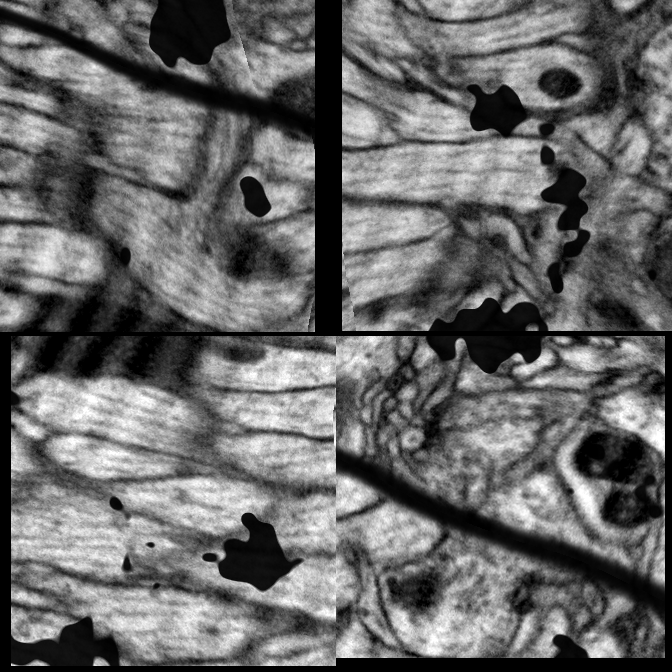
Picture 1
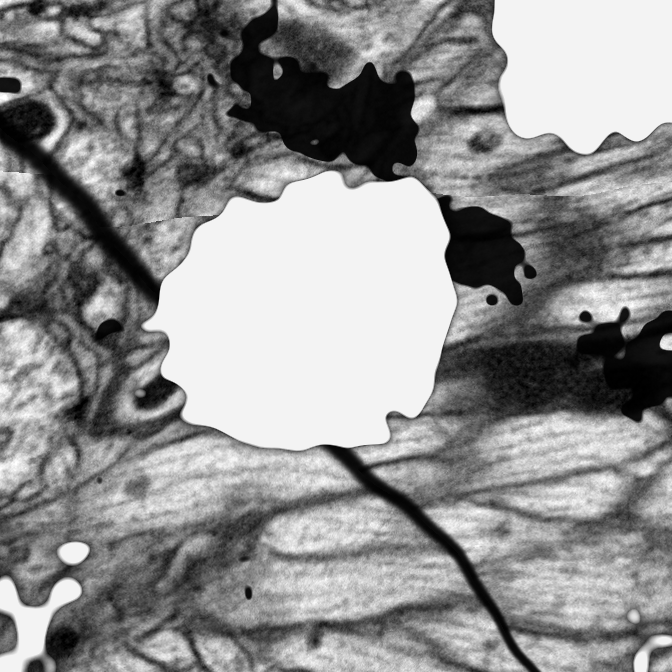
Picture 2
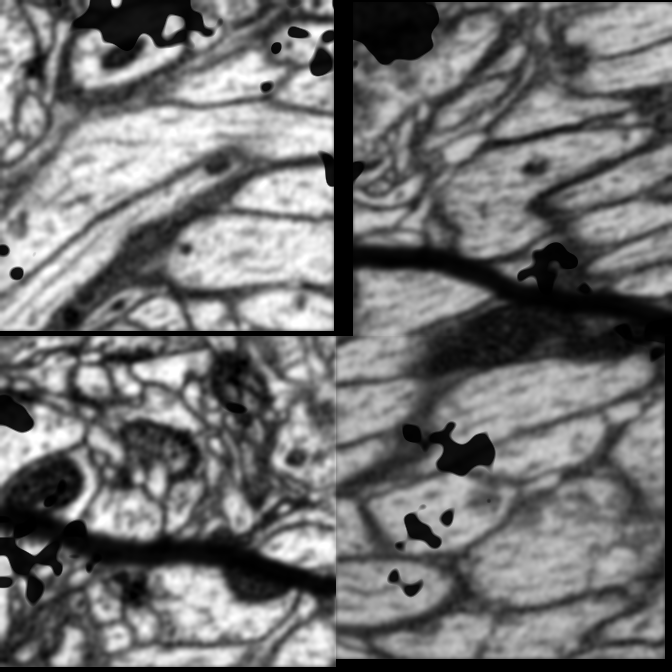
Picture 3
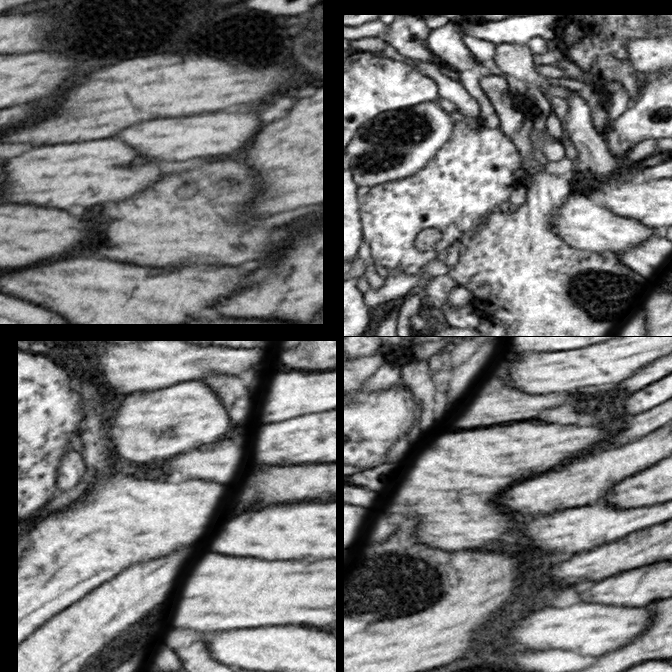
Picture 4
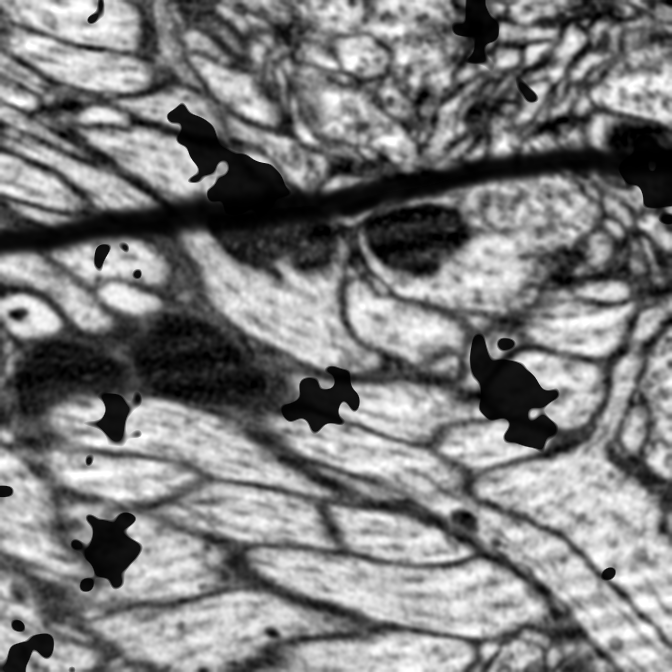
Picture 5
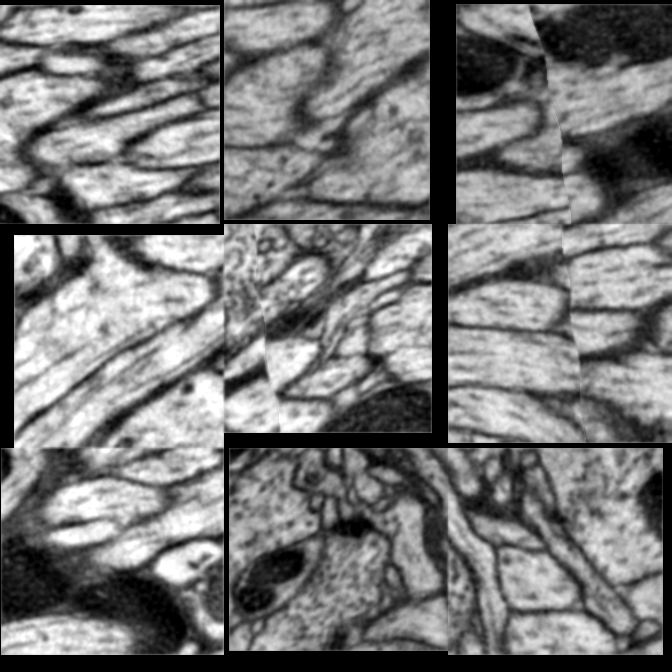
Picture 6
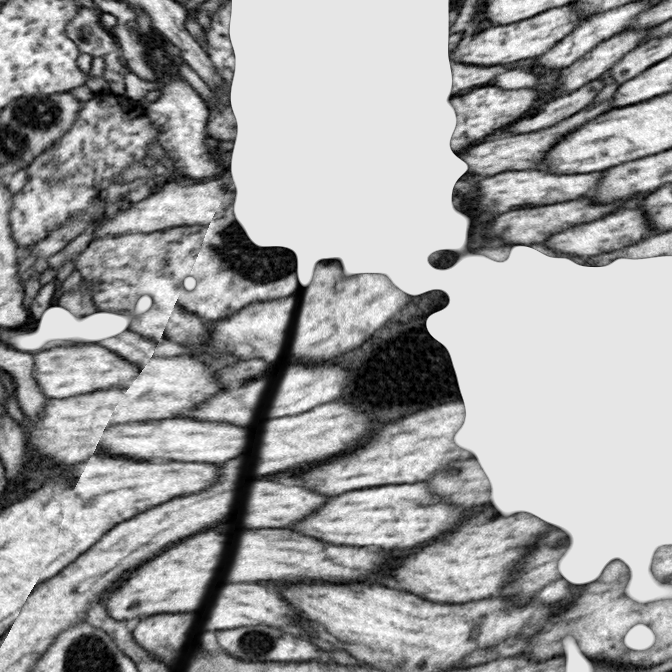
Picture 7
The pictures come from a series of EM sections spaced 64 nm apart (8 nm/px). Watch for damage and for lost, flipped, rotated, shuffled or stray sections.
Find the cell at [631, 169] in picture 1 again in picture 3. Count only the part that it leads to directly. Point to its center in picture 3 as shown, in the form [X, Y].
[34, 119]

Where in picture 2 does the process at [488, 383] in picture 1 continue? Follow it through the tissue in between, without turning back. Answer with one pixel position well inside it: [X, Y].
[132, 24]

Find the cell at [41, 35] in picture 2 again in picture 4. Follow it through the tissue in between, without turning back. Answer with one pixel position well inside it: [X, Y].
[448, 43]

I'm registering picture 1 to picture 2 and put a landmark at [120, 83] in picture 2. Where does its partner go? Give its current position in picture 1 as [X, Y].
[484, 424]

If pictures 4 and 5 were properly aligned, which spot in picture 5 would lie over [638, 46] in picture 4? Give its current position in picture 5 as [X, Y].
[390, 52]

